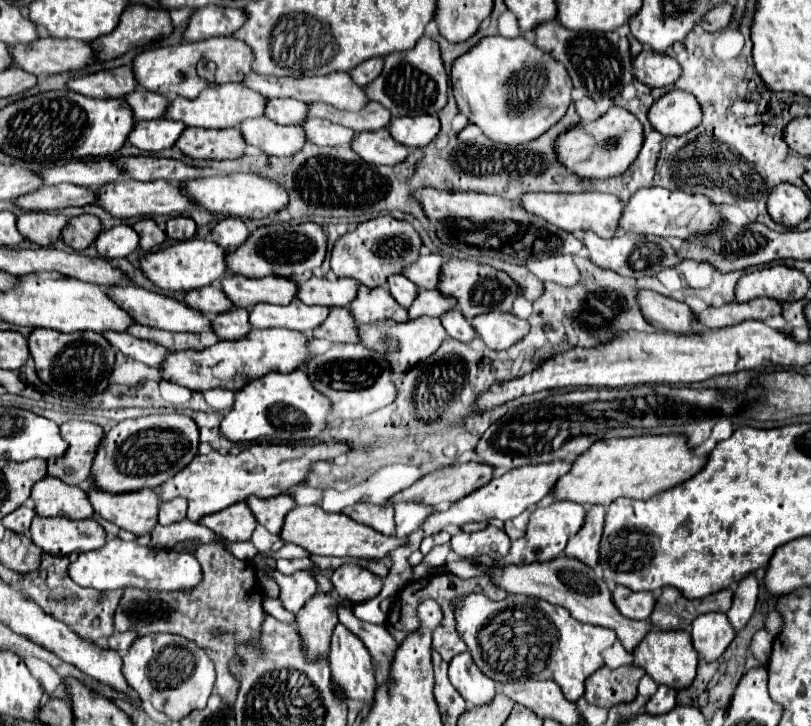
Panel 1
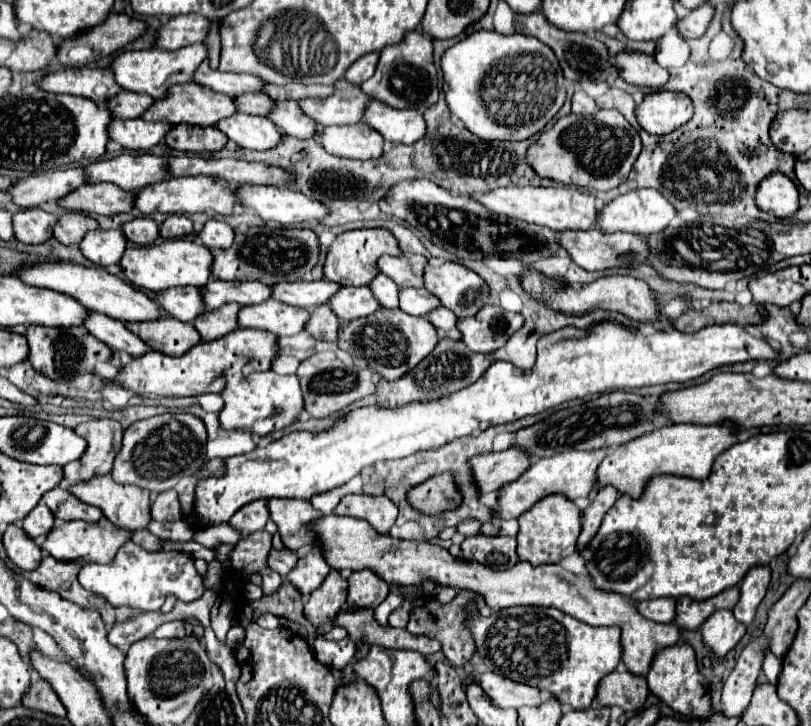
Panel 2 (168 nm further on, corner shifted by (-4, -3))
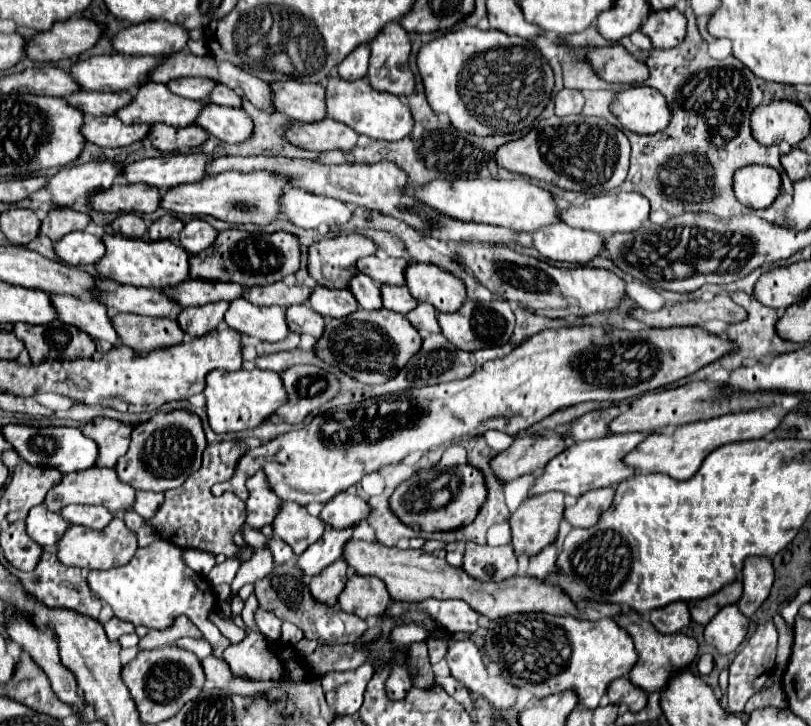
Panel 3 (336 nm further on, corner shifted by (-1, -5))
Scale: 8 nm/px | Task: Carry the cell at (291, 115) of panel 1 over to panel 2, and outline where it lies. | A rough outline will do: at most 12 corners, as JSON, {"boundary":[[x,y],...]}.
{"boundary":[[265,93],[239,95],[241,113],[267,117],[275,101]]}

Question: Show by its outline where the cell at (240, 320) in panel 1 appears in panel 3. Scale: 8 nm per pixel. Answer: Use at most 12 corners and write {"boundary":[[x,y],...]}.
{"boundary":[[226,301],[184,307],[176,321],[186,335],[216,329]]}

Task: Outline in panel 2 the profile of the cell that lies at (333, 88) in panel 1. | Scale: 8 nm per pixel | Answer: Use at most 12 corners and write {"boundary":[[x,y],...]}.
{"boundary":[[203,61],[195,71],[197,83],[237,97],[263,93],[257,75],[221,73]]}

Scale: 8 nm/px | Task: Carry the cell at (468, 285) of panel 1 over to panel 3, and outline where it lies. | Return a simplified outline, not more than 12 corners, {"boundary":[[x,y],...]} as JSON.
{"boundary":[[430,263],[404,269],[418,303],[452,313],[466,301],[464,283]]}

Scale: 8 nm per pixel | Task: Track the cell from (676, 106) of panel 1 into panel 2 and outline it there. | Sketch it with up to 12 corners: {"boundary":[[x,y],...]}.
{"boundary":[[657,91],[637,107],[639,125],[667,135],[693,117],[681,91]]}

